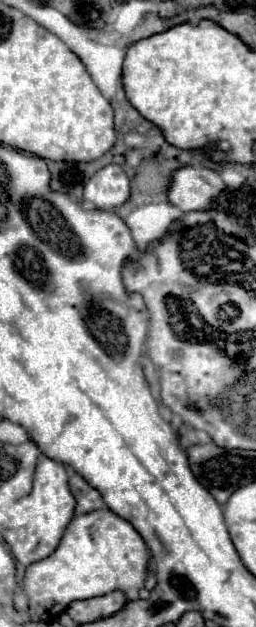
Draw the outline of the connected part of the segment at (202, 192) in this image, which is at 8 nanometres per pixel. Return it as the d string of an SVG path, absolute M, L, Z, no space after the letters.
M186 165L172 171L168 201L182 213L210 209L210 199L214 199L222 187L226 185L216 171L202 165Z

